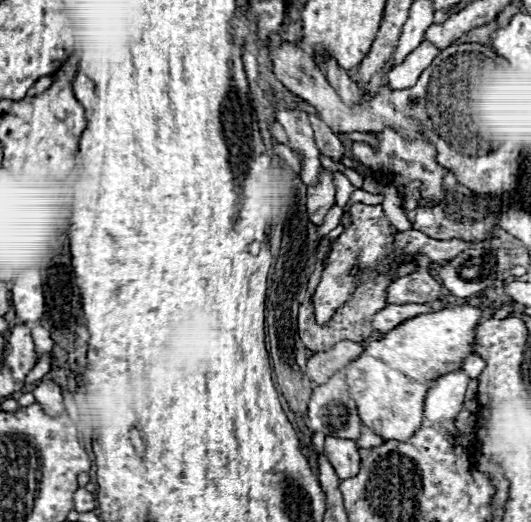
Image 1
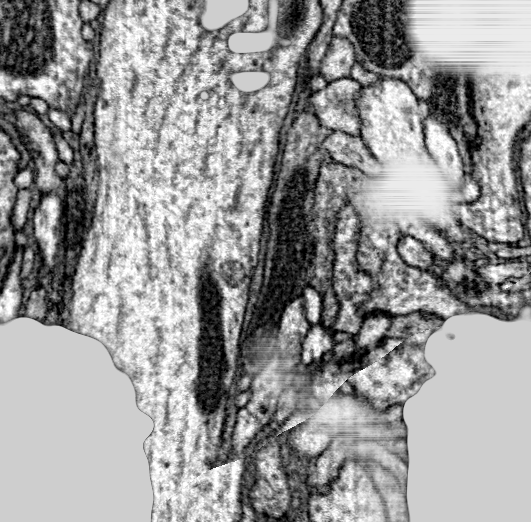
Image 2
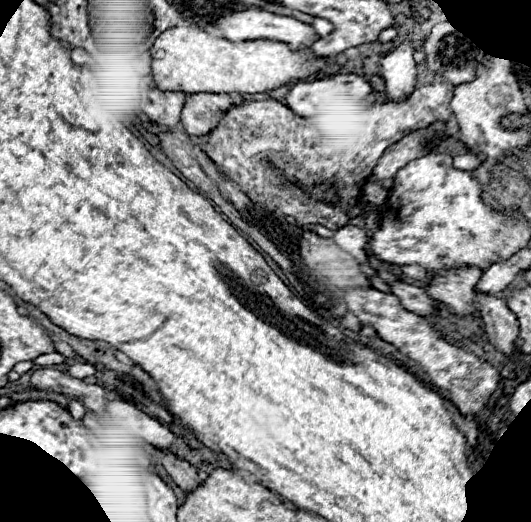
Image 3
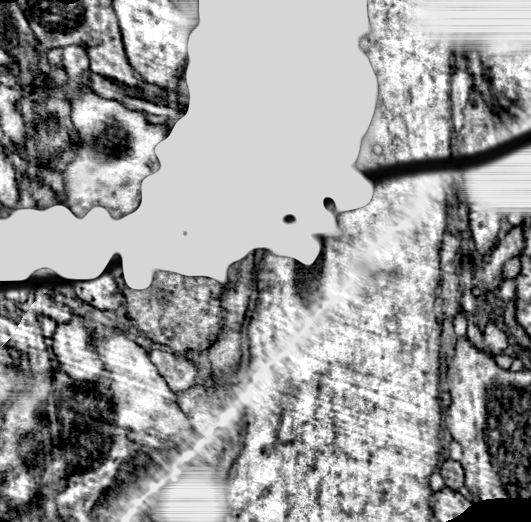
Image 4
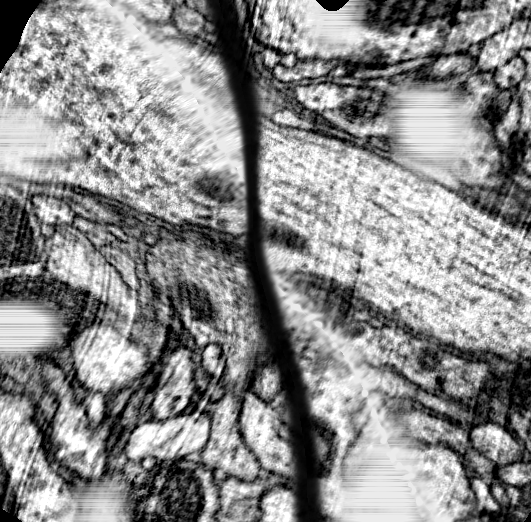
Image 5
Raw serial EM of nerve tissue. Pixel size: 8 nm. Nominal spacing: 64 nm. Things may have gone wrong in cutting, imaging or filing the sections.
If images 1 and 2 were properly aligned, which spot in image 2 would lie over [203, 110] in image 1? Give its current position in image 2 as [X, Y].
[180, 406]

